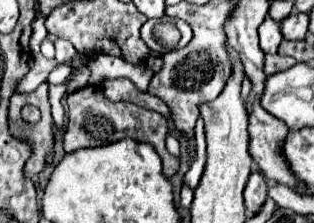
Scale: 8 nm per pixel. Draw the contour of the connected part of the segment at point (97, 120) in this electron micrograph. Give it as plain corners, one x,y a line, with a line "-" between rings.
88,84
68,94
68,128
66,128
66,144
64,144
66,152
72,152
76,148
86,148
86,146
104,146
104,144
118,142
122,138
132,138
154,146
154,150
162,158
162,174
170,178
178,170
178,158
170,156
164,146
166,132
168,132
168,124
162,114
140,108
130,102
112,102
104,96
100,86

